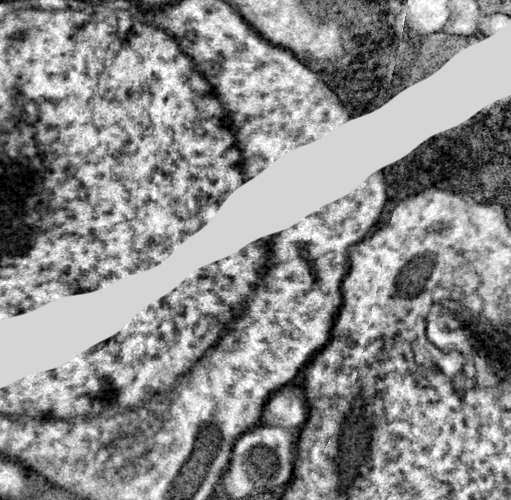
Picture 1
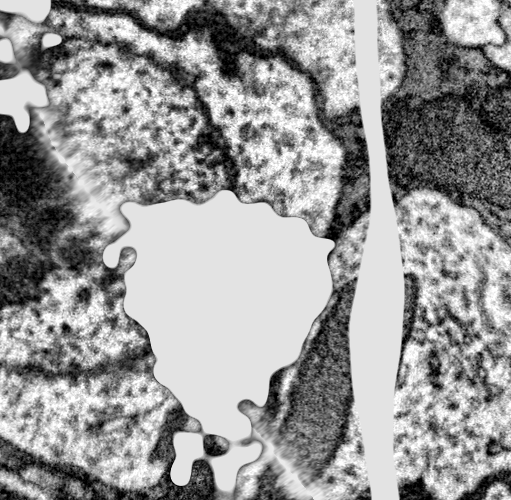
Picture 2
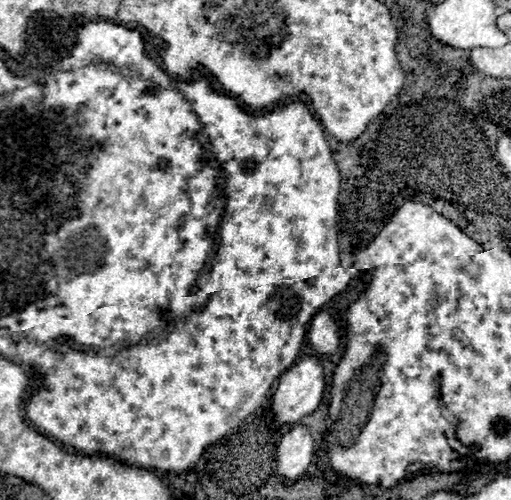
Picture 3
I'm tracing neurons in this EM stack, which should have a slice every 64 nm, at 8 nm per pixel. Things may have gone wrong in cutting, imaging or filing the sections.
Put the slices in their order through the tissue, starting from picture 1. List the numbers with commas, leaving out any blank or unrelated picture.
1, 2, 3

